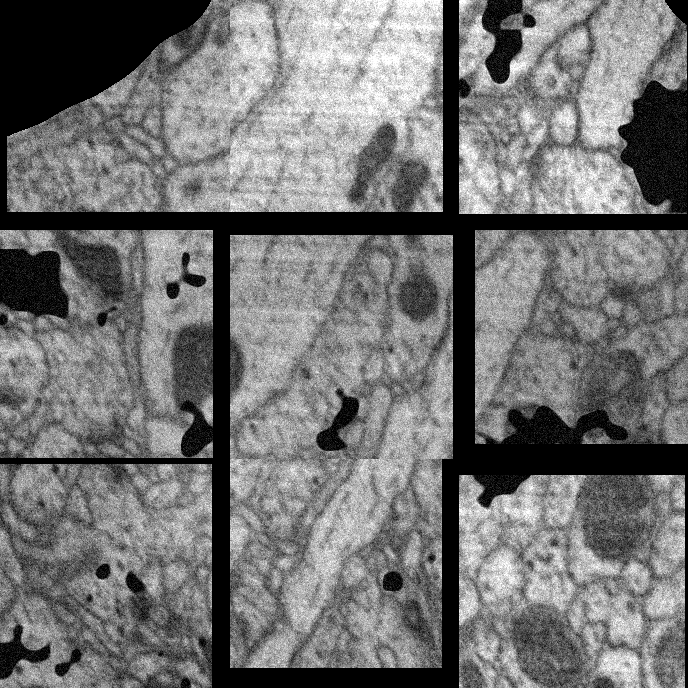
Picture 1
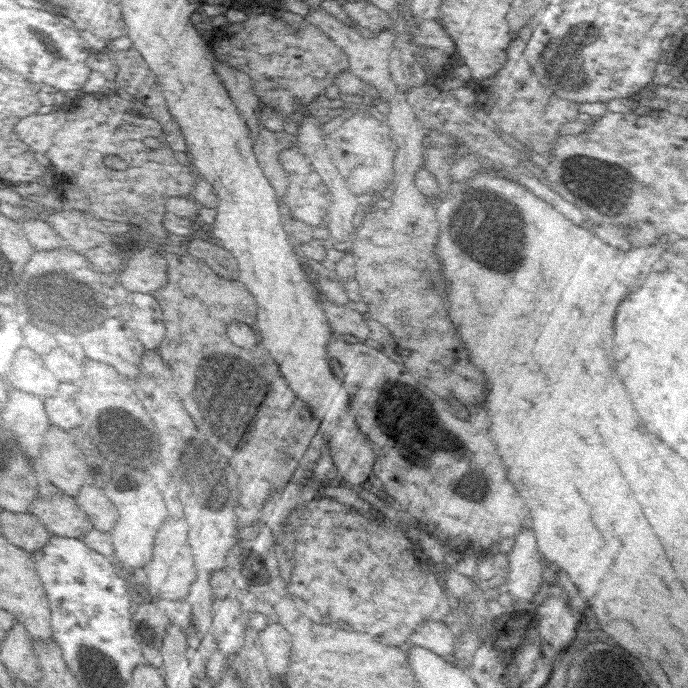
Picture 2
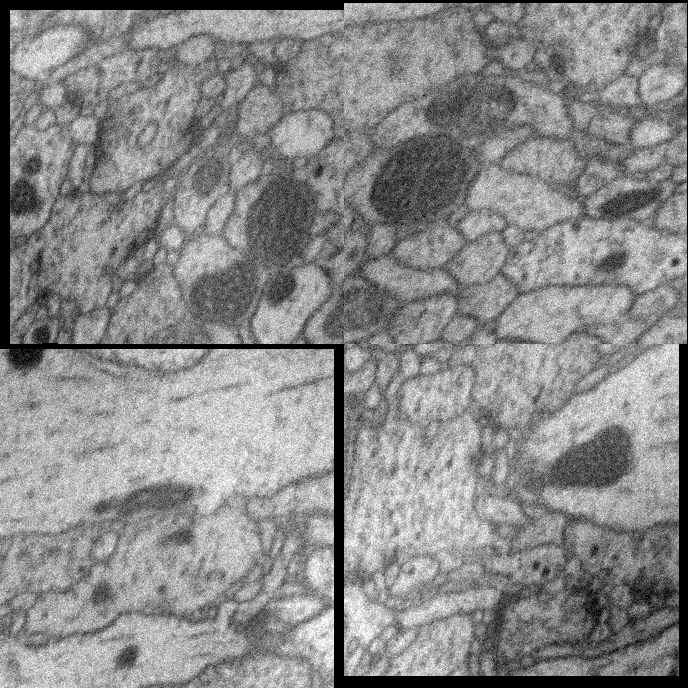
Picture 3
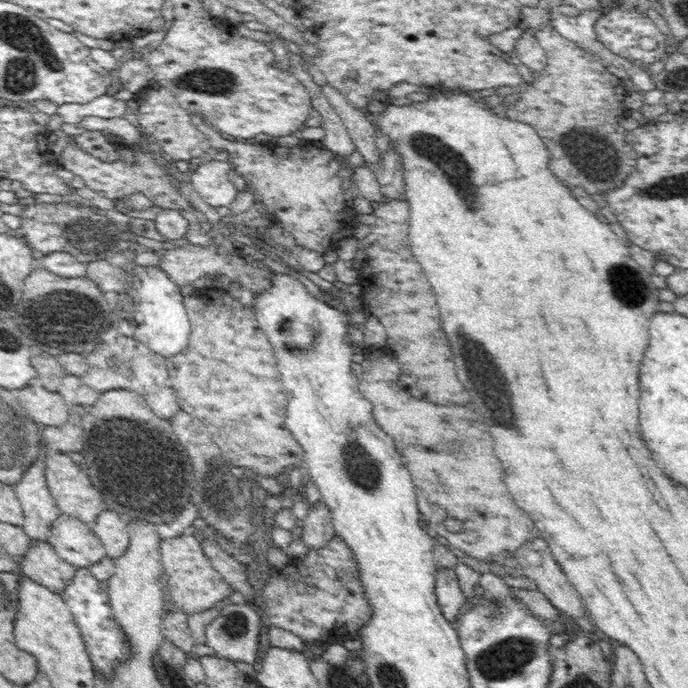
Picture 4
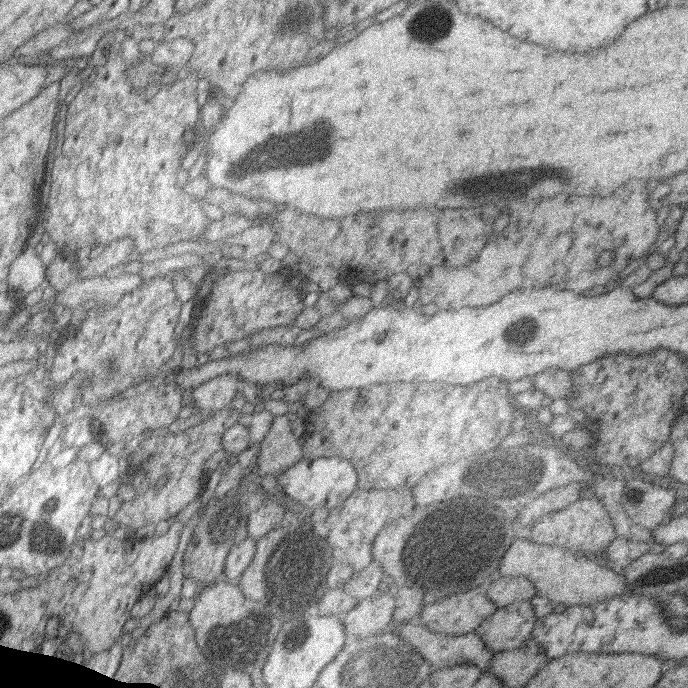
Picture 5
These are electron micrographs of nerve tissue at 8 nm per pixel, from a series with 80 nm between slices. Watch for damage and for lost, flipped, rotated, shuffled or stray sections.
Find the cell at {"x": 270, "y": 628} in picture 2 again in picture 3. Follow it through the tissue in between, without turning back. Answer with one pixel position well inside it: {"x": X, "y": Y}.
{"x": 658, "y": 84}

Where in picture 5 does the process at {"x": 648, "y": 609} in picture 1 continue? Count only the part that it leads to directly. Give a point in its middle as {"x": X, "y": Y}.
{"x": 439, "y": 650}

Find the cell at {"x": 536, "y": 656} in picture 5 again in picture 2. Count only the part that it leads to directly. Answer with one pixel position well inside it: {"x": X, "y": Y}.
{"x": 22, "y": 529}

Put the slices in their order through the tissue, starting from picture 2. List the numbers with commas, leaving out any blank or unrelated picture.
2, 1, 3, 5, 4

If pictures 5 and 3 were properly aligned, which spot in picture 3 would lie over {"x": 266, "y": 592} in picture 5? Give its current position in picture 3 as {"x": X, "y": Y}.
{"x": 254, "y": 243}

